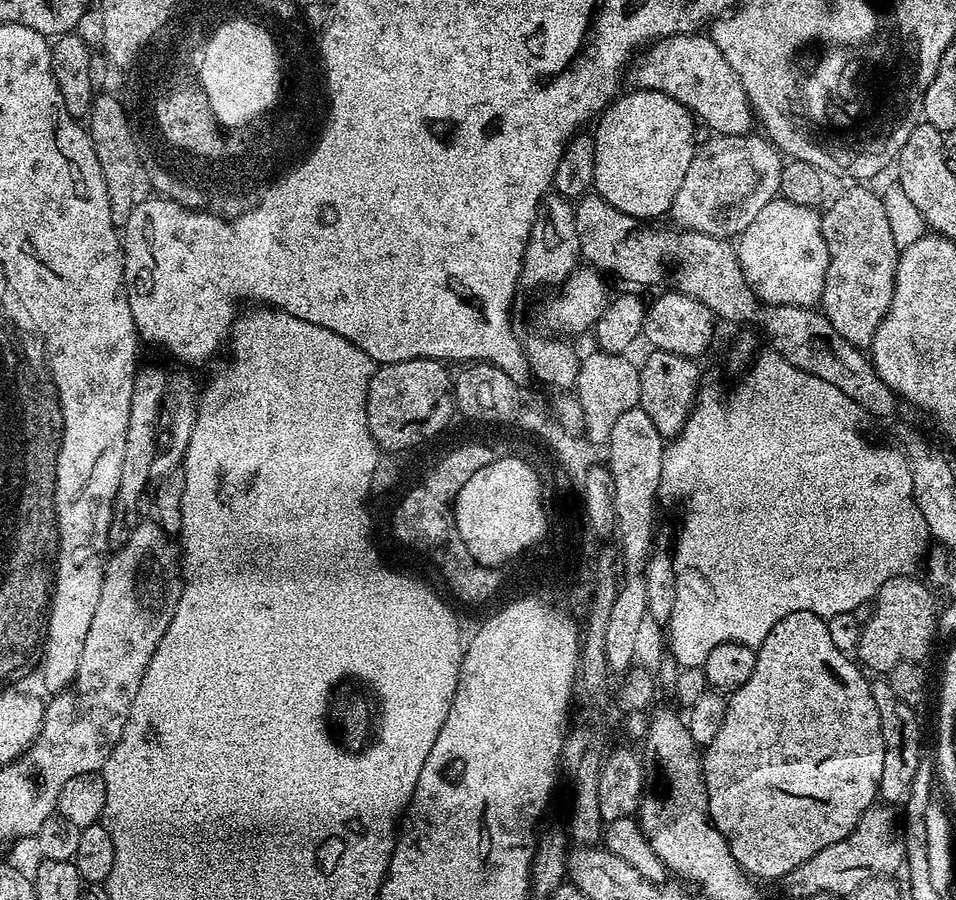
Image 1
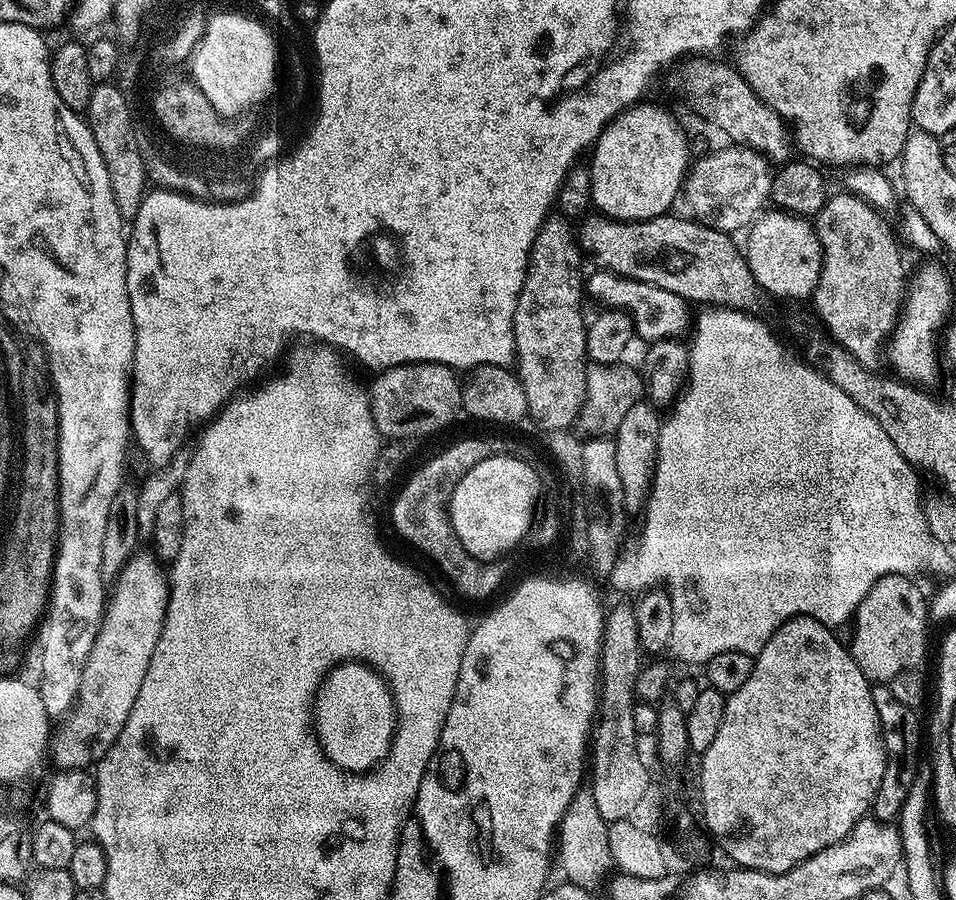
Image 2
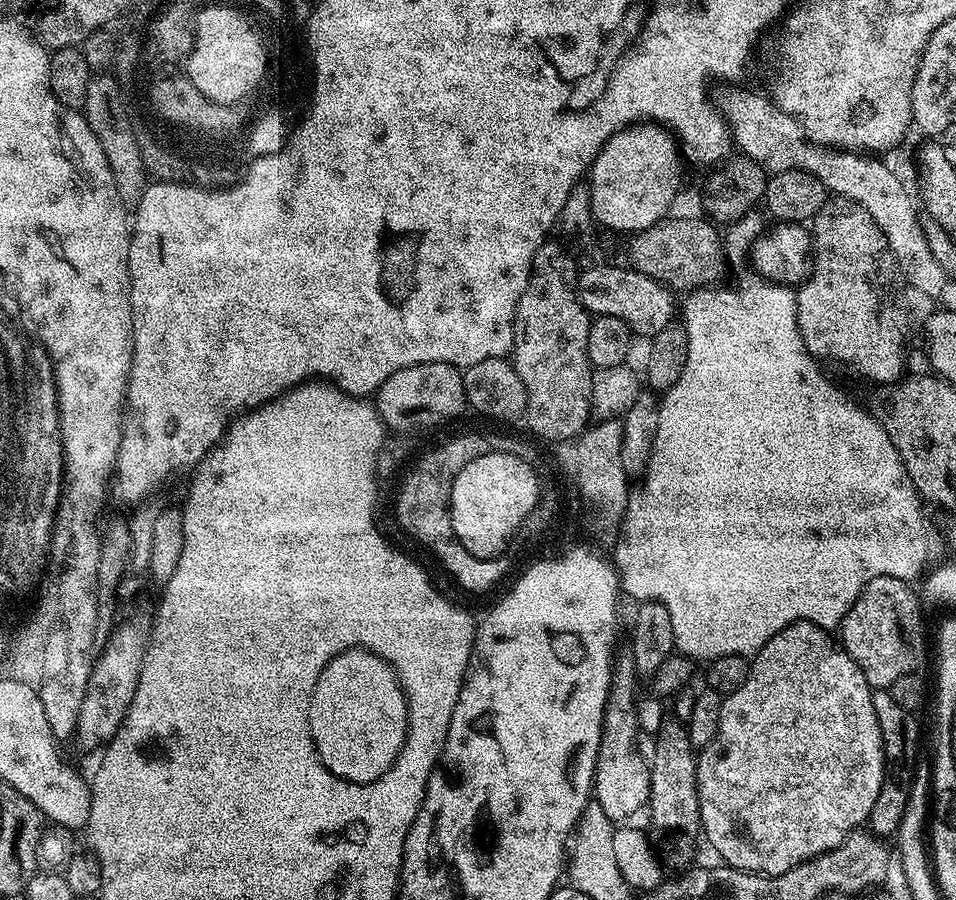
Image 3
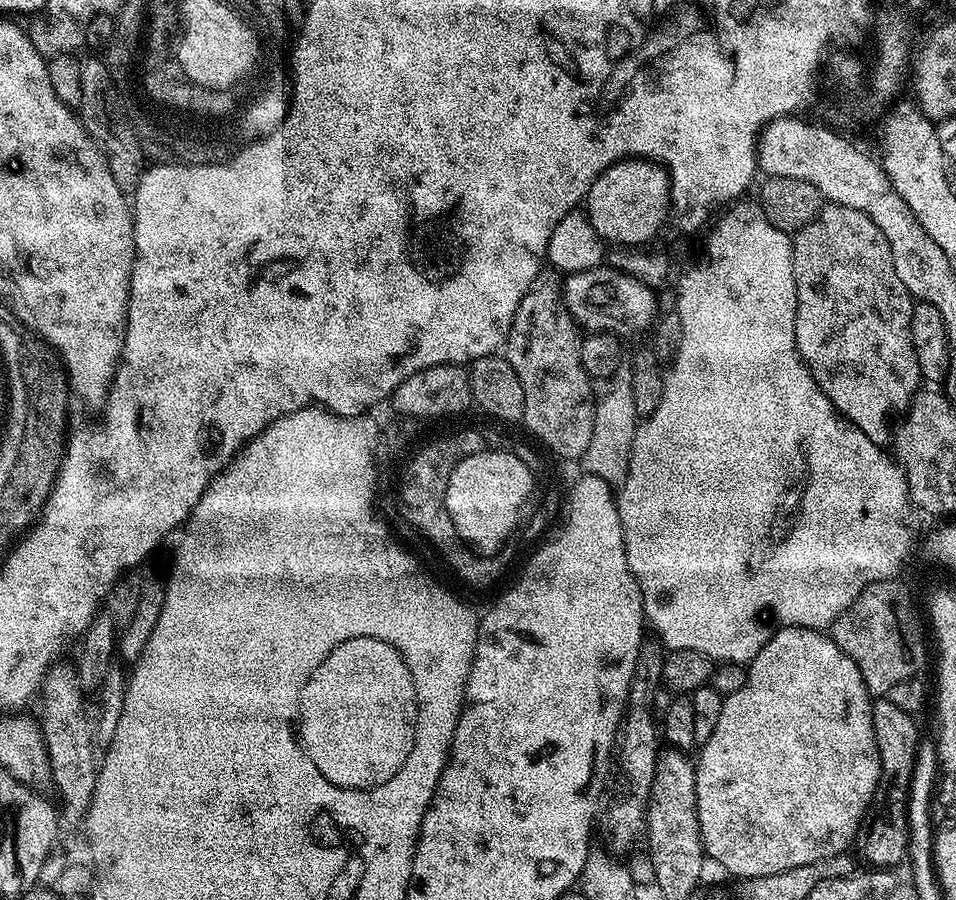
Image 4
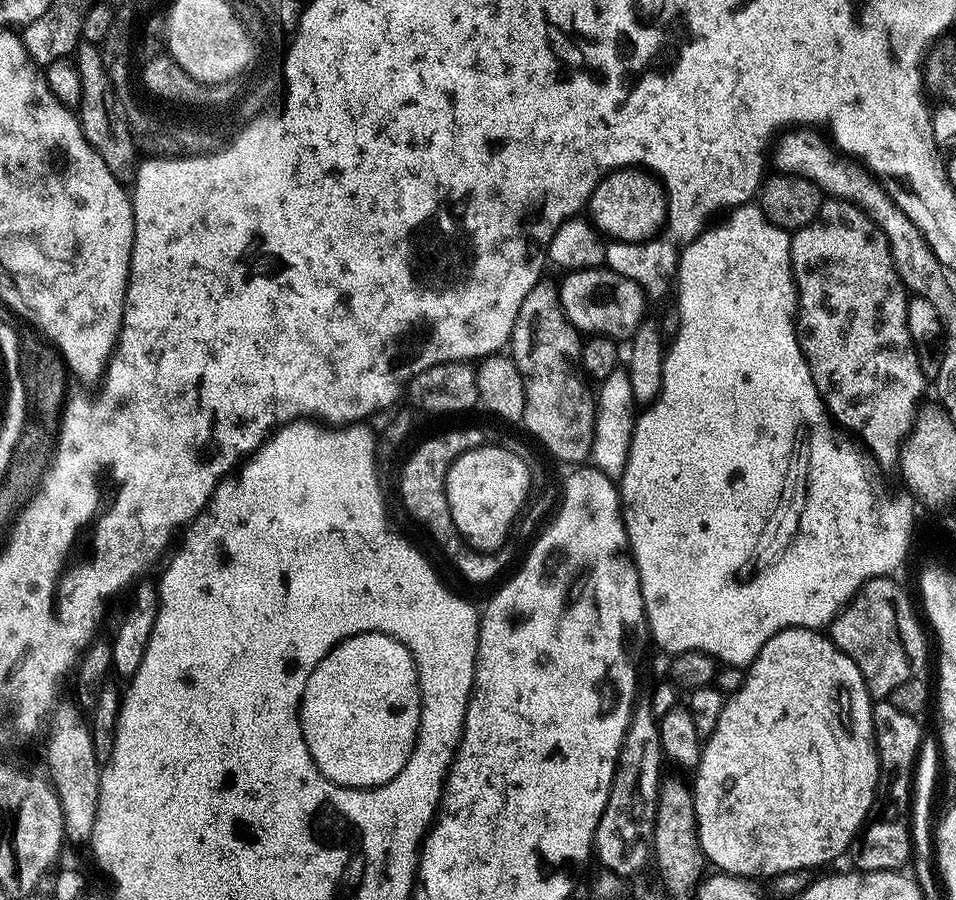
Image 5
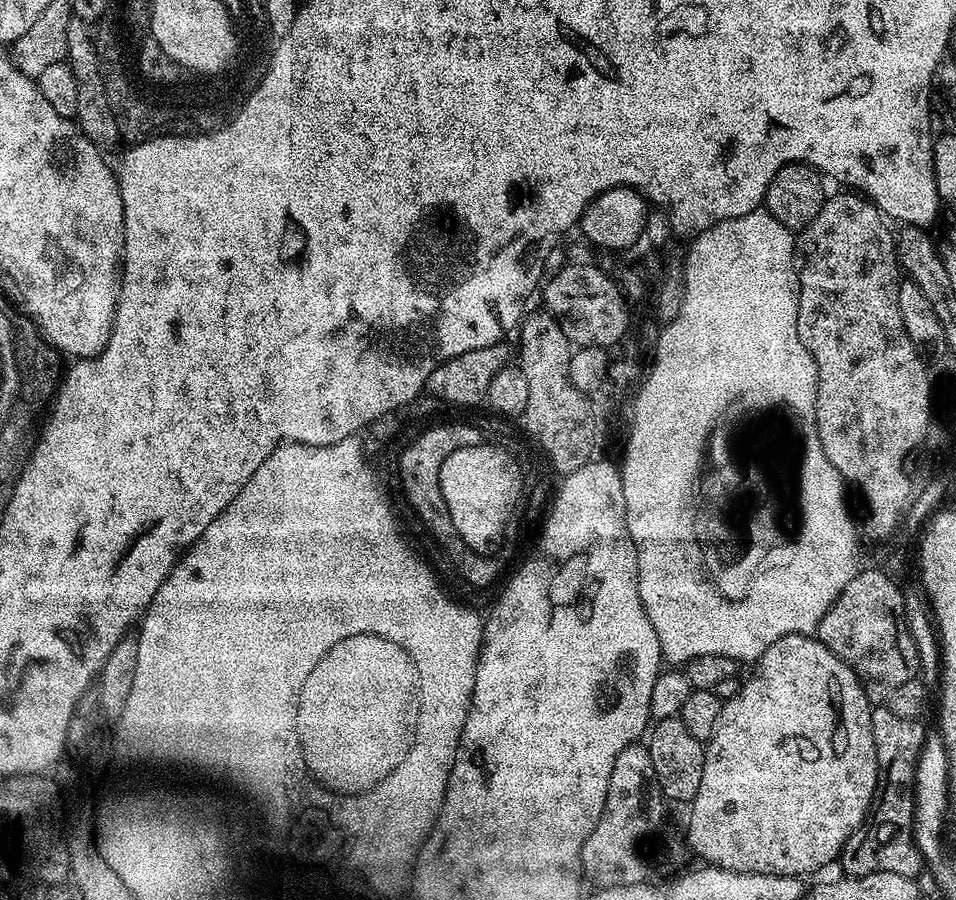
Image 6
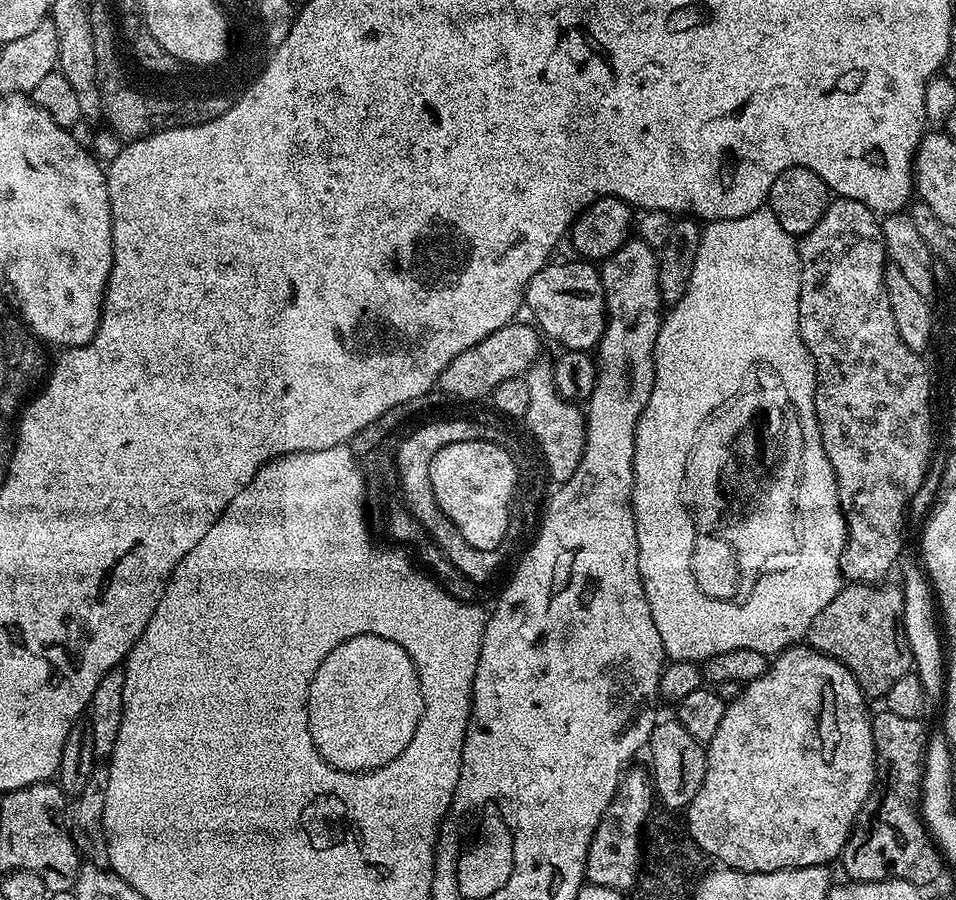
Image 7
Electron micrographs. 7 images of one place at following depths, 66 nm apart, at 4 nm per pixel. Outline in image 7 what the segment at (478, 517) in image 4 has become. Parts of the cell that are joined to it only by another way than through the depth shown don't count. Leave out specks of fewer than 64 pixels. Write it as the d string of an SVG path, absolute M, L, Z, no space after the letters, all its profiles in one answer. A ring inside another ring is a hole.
M481 438L470 442L454 442L454 446L442 446L442 450L438 450L438 454L434 454L434 458L430 462L430 484L434 486L434 498L438 498L438 506L442 506L446 518L450 518L450 522L454 522L454 526L458 526L458 534L462 534L462 538L466 538L466 542L470 542L470 546L480 544L480 548L492 548L492 544L496 544L496 540L500 540L500 532L504 532L504 508L508 508L508 495L512 492L512 464L508 464L508 460L503 443L491 444L487 438Z

